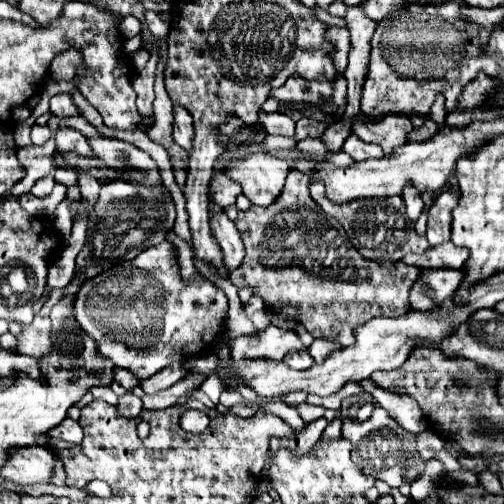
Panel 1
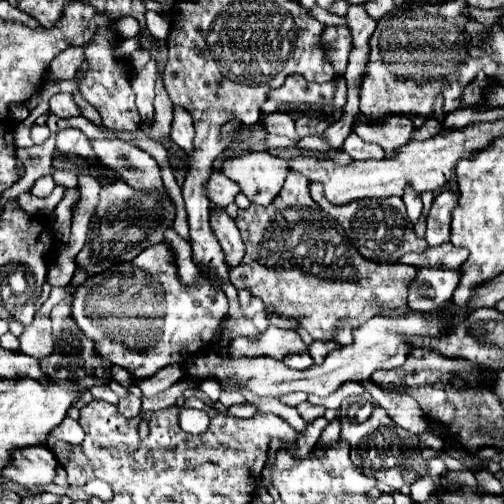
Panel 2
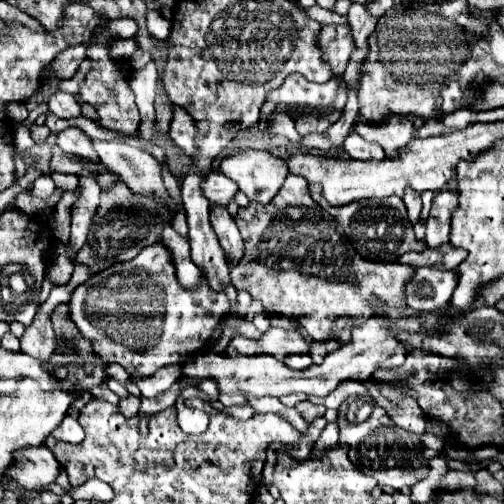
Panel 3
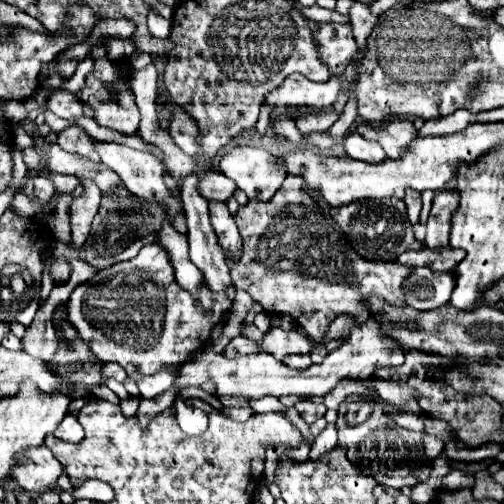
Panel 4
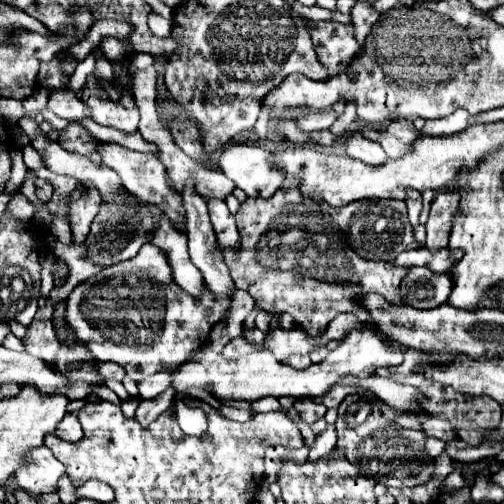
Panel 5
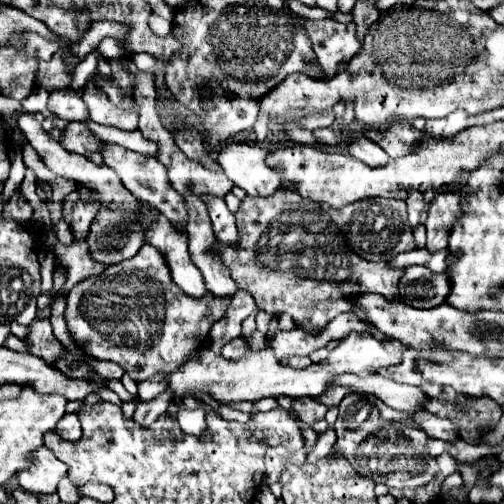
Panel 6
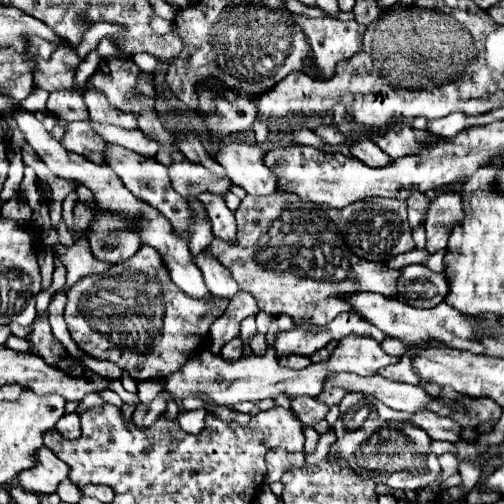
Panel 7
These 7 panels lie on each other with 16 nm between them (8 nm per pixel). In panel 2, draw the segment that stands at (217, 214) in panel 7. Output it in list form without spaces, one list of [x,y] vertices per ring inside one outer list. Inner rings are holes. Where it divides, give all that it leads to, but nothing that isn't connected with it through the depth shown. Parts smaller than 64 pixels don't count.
[[[222,208],[210,216],[210,226],[212,226],[212,232],[214,232],[218,244],[222,246],[226,266],[236,268],[236,264],[240,264],[240,260],[244,258],[244,242],[240,238],[240,232],[238,232],[234,220],[230,220],[226,210]]]

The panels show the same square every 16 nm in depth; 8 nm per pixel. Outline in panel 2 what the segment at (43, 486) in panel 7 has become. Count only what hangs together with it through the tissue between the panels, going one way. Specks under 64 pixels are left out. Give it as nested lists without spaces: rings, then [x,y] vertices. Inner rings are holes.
[[[28,446],[12,454],[12,464],[4,468],[4,478],[20,486],[50,484],[56,474],[56,458],[46,446]]]

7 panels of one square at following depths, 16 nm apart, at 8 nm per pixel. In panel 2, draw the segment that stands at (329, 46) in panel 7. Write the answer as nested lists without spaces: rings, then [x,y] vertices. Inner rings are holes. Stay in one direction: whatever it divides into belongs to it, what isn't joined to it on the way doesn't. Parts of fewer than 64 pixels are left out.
[[[328,26],[324,30],[324,42],[330,46],[326,56],[330,58],[336,74],[342,76],[346,70],[346,64],[348,64],[348,54],[352,50],[350,30],[346,26]]]

